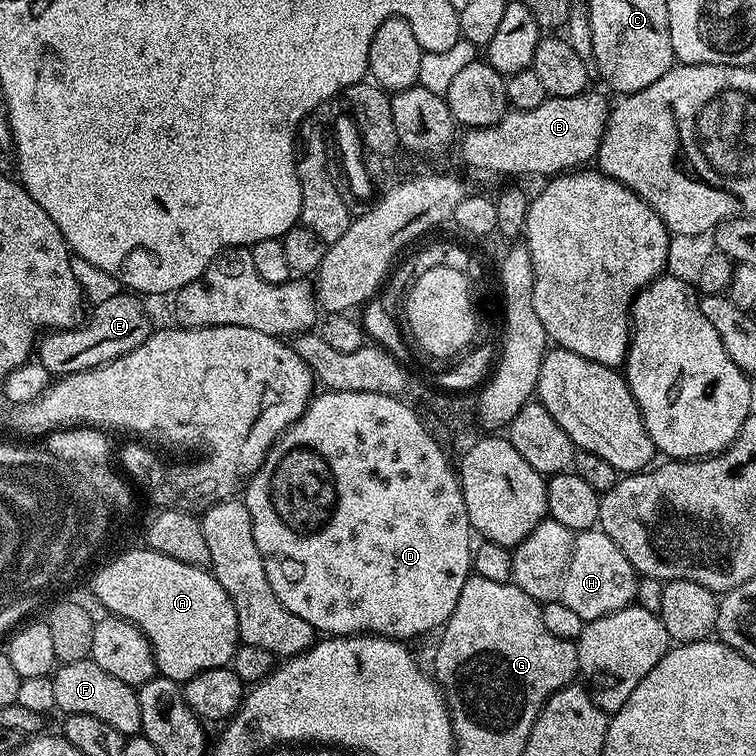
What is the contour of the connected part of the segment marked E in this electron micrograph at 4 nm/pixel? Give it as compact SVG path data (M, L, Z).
M132 294L109 298L107 302L95 305L93 312L96 313L93 316L91 313L79 328L49 331L45 335L48 337L45 340L43 337L38 344L40 365L51 372L53 377L59 378L67 376L69 372L81 372L108 364L114 358L142 346L142 342L146 342L146 338L152 335L154 323L148 317L147 310L135 299L139 300Z

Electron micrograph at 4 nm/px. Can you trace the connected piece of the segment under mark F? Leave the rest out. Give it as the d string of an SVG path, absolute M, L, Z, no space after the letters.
M90 658L82 662L60 664L53 671L54 702L56 708L64 714L90 714L101 722L114 726L125 736L135 736L142 726L142 706L138 706L138 691L133 685L106 674L98 662Z

